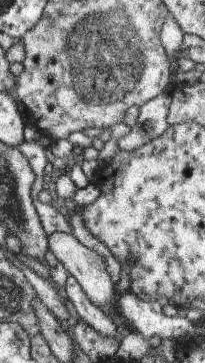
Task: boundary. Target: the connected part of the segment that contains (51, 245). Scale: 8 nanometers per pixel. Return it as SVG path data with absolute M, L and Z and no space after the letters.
M54 231L46 236L48 243L48 250L54 255L57 261L65 268L67 273L70 273L77 283L79 283L83 293L87 299L98 307L103 313L110 315L115 322L119 319L114 315L115 312L115 285L111 283L107 271L105 271L105 263L101 259L101 255L97 255L95 251L83 247L77 239L74 239L72 234L62 231Z

